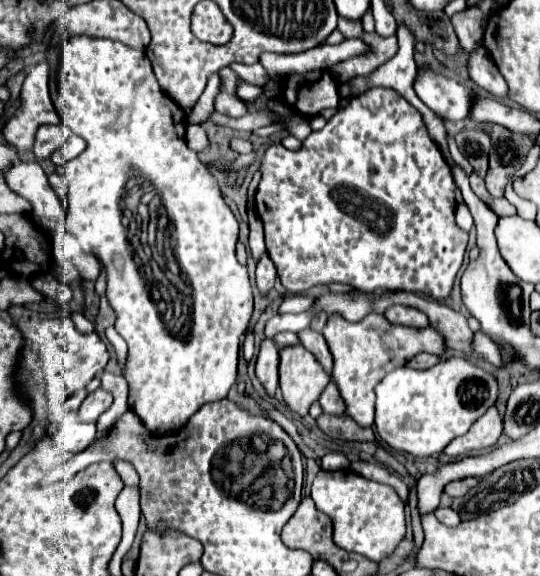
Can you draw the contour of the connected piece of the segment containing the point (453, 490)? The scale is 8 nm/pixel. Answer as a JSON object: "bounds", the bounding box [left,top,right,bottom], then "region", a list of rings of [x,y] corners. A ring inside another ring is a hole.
{"bounds":[444,477,478,499],"region":[[[470,477],[470,479],[458,479],[458,481],[448,483],[448,487],[444,487],[444,491],[446,491],[452,499],[456,499],[456,497],[466,495],[468,489],[472,489],[476,483],[478,483],[478,479],[472,479],[472,477]]]}

